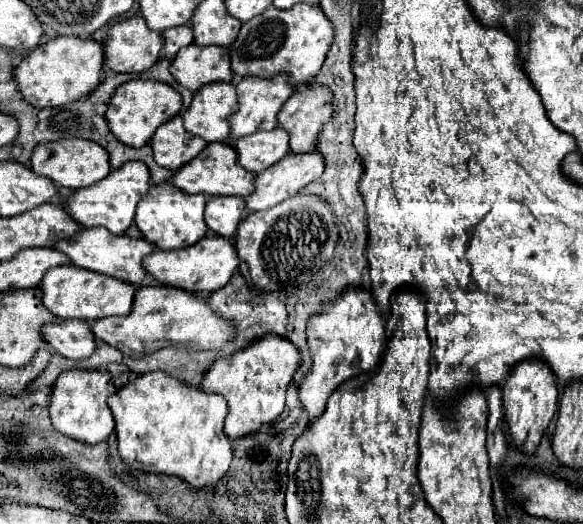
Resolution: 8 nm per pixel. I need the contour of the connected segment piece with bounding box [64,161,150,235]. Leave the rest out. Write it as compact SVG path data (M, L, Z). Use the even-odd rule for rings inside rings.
M130 161L122 165L120 169L112 171L104 181L88 187L88 189L76 189L64 203L64 211L80 221L82 227L106 227L114 235L122 235L134 221L134 209L138 201L146 195L150 187L150 171L142 161Z

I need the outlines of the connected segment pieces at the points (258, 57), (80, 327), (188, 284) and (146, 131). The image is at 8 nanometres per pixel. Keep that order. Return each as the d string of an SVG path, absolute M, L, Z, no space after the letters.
M294 5L292 9L276 9L276 7L268 7L262 15L250 19L248 23L242 25L234 45L228 49L230 51L230 67L232 71L238 75L238 77L274 77L278 73L286 73L288 75L288 83L290 85L300 85L300 83L310 83L324 59L326 59L326 53L332 45L332 23L326 19L326 15L320 11L318 5Z
M54 319L40 329L40 335L48 345L52 345L52 349L68 359L86 359L96 349L96 339L92 337L90 325L86 321Z
M220 235L202 237L196 245L178 249L178 251L154 251L148 257L144 257L144 269L148 275L152 275L158 283L172 285L178 289L186 289L190 293L214 293L222 289L232 273L238 267L236 249L230 241L226 241Z
M130 79L128 83L120 85L110 103L108 103L108 111L106 111L106 121L108 127L112 129L112 133L130 147L144 147L154 131L168 119L172 119L174 115L178 115L182 109L182 97L176 89L172 89L166 83L154 81L154 79Z

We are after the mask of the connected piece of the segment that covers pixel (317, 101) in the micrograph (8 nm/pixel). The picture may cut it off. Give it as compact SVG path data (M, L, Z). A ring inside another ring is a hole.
M302 87L288 97L278 113L278 125L290 135L292 153L310 153L322 125L332 117L332 93L326 87Z

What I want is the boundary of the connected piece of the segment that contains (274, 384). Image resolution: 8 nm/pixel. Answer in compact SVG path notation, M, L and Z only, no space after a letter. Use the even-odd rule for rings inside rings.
M268 333L256 341L256 345L248 345L248 349L240 349L228 357L218 357L210 363L208 371L202 379L202 391L220 393L228 401L228 417L224 431L230 439L244 437L252 431L258 431L262 423L272 423L284 409L286 389L292 381L300 363L298 349L284 337L276 337Z

